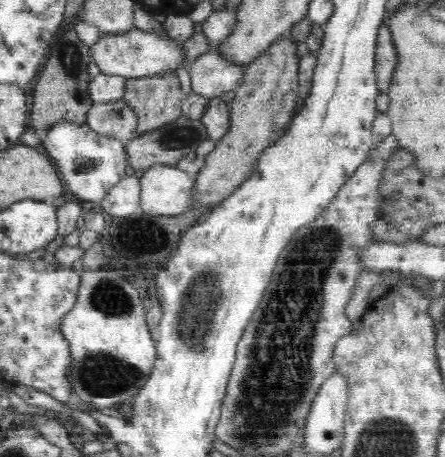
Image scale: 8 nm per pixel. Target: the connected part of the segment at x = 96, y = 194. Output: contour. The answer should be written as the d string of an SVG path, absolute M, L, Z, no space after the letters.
M61 122L47 130L45 140L41 140L42 146L53 157L57 167L61 168L61 178L65 179L66 188L80 201L91 201L96 205L99 200L104 200L121 179L124 178L125 168L128 164L128 156L125 155L125 142L95 132L86 122L75 124Z

